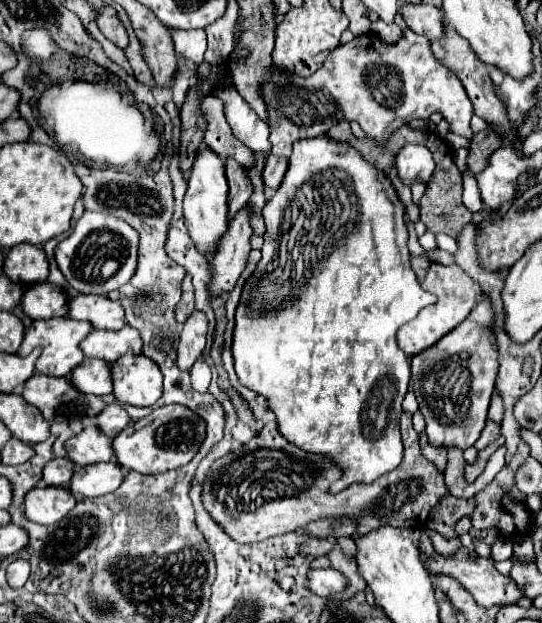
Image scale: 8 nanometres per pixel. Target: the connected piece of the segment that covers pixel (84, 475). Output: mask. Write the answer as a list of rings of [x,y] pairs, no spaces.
[[[115,461],[95,463],[91,467],[77,467],[67,489],[79,499],[91,499],[113,493],[123,483],[123,479],[125,471]]]

